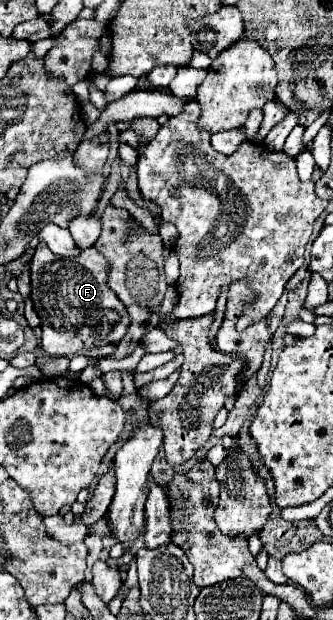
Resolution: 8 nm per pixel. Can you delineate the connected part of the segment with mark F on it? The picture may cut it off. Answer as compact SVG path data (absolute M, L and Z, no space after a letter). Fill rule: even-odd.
M38 243L34 257L30 261L30 279L32 279L32 303L42 319L42 349L48 355L76 355L86 349L114 345L124 339L130 327L130 315L124 303L108 287L108 261L94 249L88 247L72 259L54 255L46 243Z

